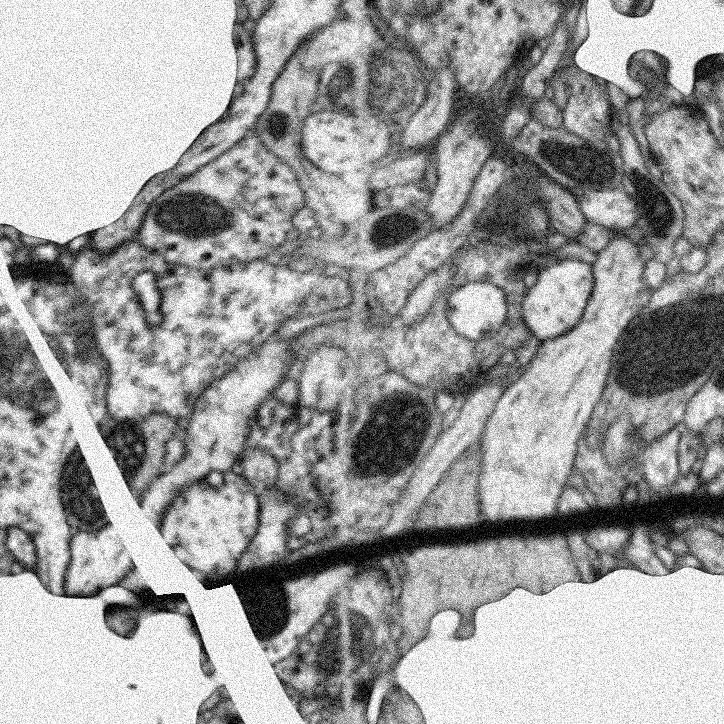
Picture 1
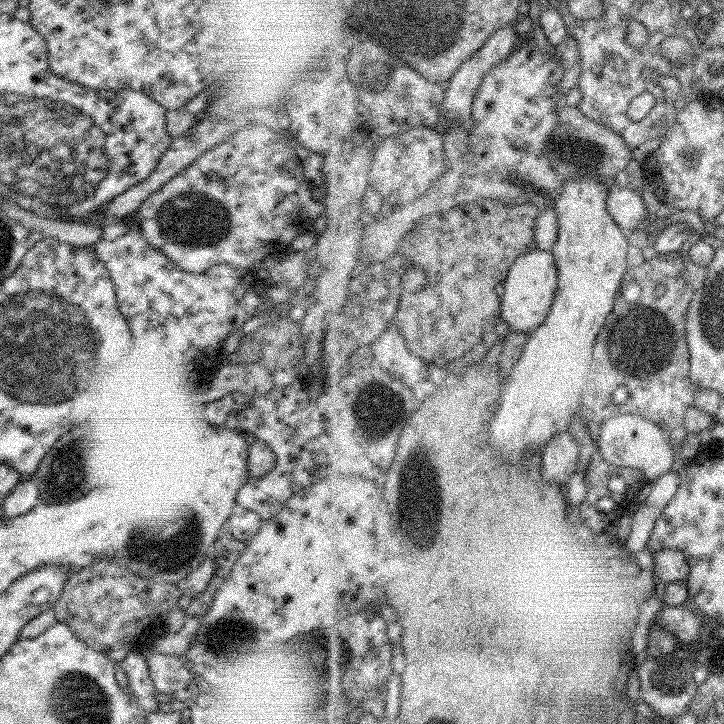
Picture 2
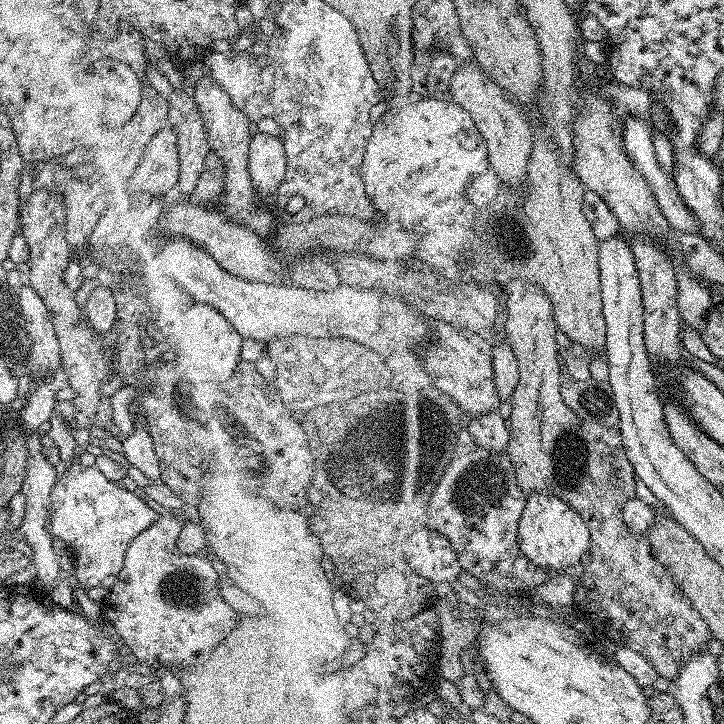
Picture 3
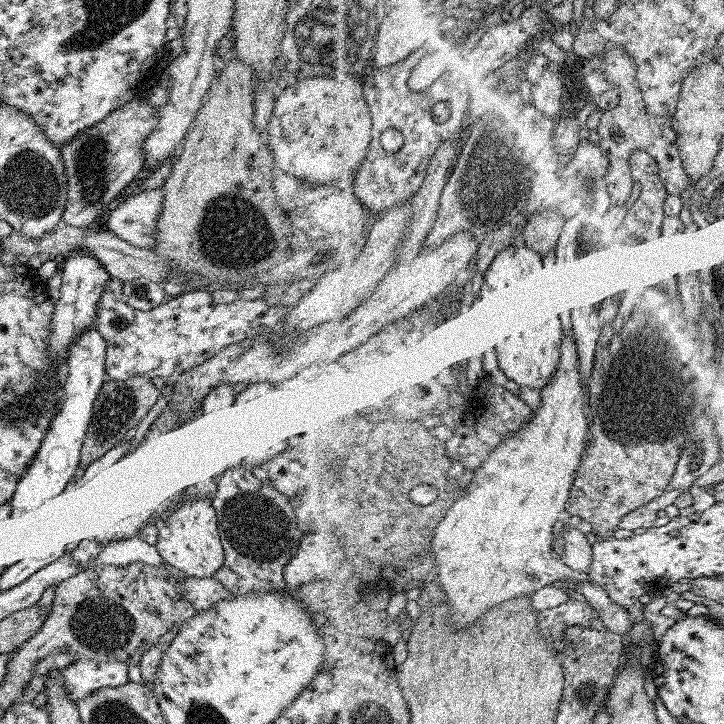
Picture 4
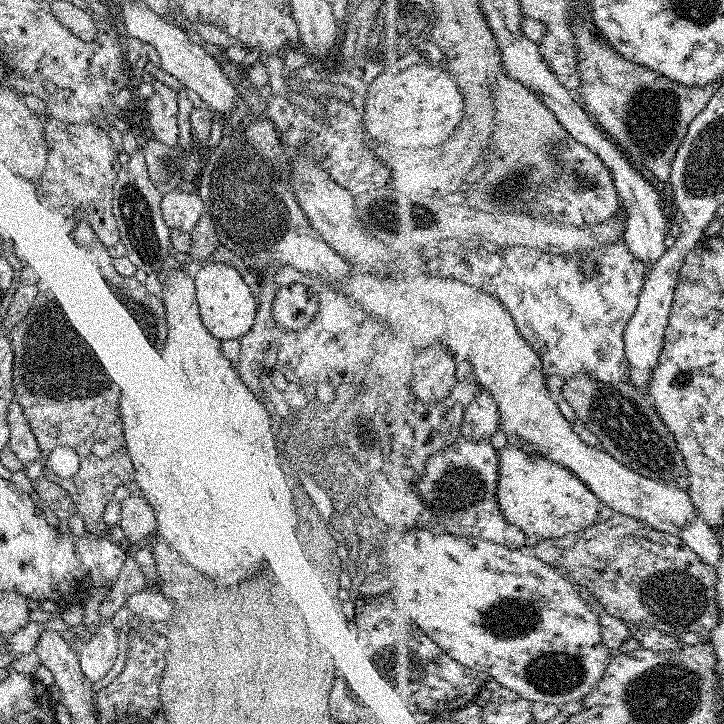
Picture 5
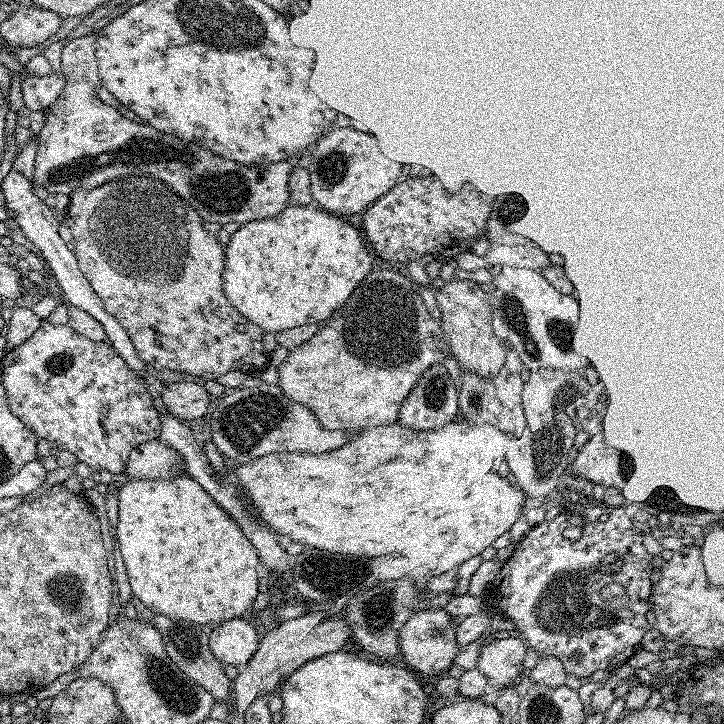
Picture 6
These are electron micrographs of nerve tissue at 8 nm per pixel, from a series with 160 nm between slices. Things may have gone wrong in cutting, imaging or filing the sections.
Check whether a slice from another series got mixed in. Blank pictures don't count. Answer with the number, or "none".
6

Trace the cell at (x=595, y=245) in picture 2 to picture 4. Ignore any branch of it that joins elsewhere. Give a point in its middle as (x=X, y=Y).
(x=496, y=544)

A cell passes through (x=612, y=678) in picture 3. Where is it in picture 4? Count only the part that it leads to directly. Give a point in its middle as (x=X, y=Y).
(x=234, y=670)

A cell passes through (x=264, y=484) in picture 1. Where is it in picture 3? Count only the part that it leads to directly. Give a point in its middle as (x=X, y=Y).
(x=506, y=370)

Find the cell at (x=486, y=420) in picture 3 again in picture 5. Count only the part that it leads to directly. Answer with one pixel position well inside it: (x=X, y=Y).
(x=433, y=376)

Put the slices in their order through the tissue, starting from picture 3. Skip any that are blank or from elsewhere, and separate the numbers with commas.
3, 4, 5, 1, 2

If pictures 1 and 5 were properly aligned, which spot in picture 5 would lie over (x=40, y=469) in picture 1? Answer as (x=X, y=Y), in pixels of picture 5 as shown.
(x=691, y=433)

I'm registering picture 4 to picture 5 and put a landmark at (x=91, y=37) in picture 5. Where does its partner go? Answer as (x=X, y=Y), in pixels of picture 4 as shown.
(x=623, y=4)

